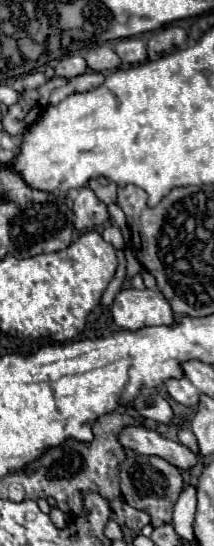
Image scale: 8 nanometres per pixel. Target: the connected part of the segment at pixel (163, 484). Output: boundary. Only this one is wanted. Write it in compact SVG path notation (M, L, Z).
M127 454L127 460L119 466L121 468L121 492L129 506L137 510L145 510L151 514L151 526L161 526L171 522L173 506L183 492L183 478L181 472L159 456L143 456L143 454Z

